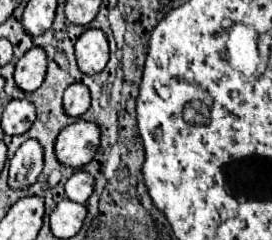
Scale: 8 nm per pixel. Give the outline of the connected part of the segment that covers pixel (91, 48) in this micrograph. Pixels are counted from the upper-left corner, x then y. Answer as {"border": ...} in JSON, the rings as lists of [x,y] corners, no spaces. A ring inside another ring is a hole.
{"border":[[[87,28],[75,42],[77,64],[85,74],[97,74],[109,60],[109,42],[103,30]]]}

